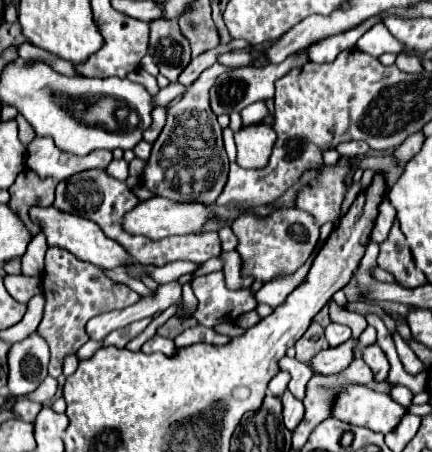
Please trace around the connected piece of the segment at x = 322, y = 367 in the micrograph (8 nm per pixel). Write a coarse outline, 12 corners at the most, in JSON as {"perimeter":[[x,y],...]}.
{"perimeter":[[356,338],[312,358],[320,374],[338,374],[354,360]]}

